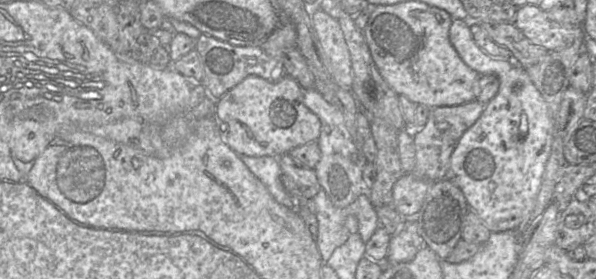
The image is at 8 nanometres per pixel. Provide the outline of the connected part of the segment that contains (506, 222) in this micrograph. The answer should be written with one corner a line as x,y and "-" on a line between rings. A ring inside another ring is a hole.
454,18
449,39
461,59
480,75
496,75
500,86
497,94
486,103
475,124
458,141
450,160
446,179
463,192
470,210
474,211
491,232
515,230
533,219
545,167
551,153
553,120
550,108
531,81
526,70
514,61
495,58
485,53
474,41
470,27

